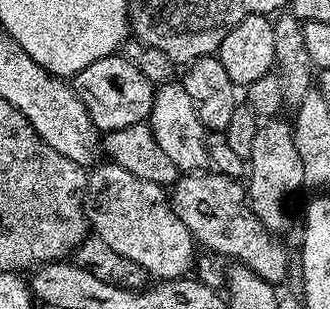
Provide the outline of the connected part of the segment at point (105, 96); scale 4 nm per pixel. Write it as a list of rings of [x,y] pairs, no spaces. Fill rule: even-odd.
[[[115,53],[106,55],[100,61],[92,61],[92,65],[72,76],[72,86],[76,97],[84,101],[84,109],[88,109],[88,117],[92,117],[99,132],[124,129],[128,125],[149,120],[154,104],[155,84],[150,83],[148,77],[144,77],[144,73],[126,59],[125,54]]]

